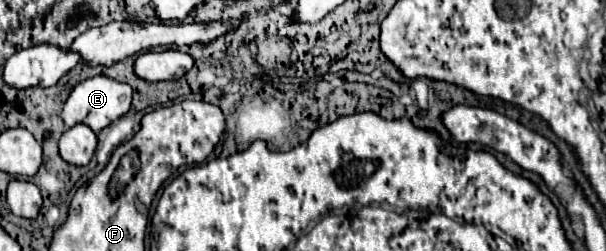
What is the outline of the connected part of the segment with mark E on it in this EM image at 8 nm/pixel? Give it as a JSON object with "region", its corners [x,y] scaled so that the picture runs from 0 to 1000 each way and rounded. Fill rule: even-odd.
{"region":[[[163,295],[163,303],[153,303],[153,311],[130,327],[117,359],[117,375],[104,422],[104,478],[111,502],[124,502],[124,494],[137,486],[137,494],[150,502],[150,518],[163,526],[173,502],[180,502],[186,478],[200,470],[213,430],[216,430],[216,343]]]}

